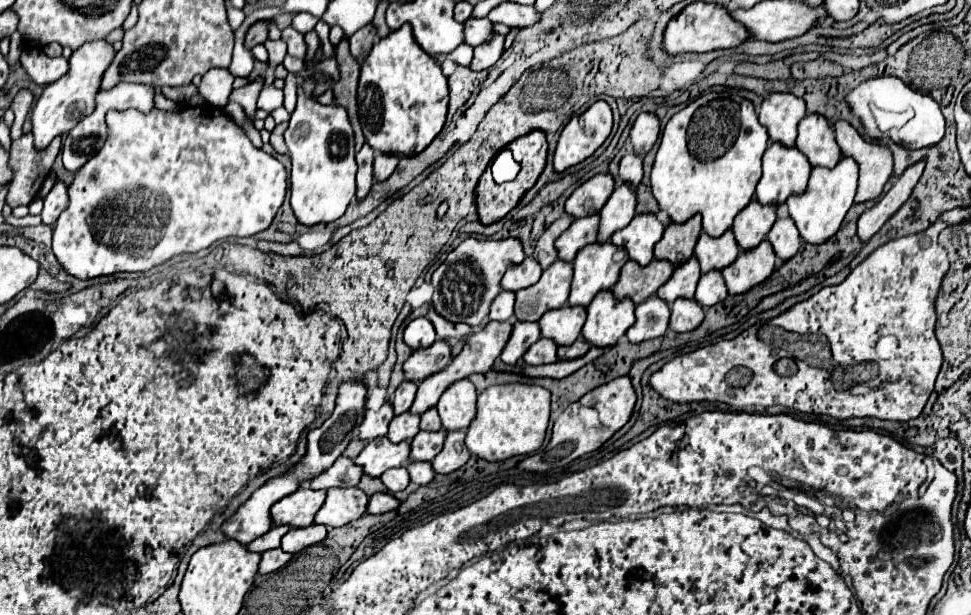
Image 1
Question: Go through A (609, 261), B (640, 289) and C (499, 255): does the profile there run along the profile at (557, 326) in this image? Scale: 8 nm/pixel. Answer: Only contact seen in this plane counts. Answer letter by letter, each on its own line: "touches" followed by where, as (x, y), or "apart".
A: touches (575, 306)
B: apart
C: apart

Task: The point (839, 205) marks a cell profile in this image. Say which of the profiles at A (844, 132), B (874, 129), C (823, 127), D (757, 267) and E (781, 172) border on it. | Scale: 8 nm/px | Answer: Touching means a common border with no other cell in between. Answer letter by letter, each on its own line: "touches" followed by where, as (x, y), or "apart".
A: touches (857, 174)
B: apart
C: touches (828, 167)
D: apart
E: touches (806, 188)

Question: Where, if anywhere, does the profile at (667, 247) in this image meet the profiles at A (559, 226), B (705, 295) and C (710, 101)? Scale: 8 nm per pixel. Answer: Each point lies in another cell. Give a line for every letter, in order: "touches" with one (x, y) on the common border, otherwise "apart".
A: apart
B: apart
C: touches (689, 219)

